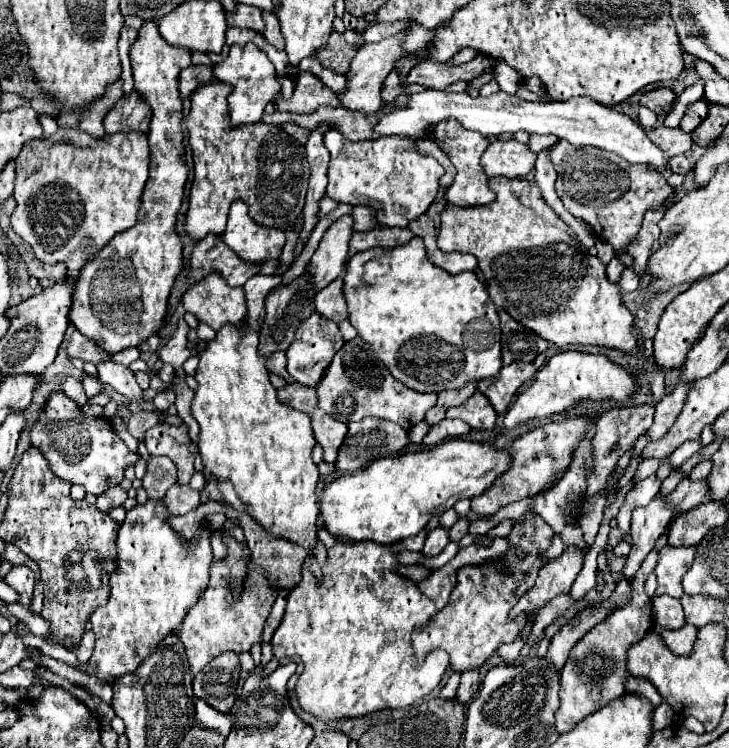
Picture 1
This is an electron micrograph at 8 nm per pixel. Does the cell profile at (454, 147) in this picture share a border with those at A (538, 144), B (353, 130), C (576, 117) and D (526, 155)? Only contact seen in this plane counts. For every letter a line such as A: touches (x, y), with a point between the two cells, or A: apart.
A: apart
B: apart
C: touches (461, 125)
D: touches (480, 161)

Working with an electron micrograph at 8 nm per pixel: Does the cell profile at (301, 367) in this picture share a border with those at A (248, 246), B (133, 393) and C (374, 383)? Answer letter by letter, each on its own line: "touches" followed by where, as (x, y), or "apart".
A: apart
B: apart
C: touches (329, 363)

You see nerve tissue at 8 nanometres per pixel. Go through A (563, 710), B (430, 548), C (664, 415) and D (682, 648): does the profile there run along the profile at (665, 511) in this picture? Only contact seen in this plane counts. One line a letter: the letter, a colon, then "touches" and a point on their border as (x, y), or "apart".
A: touches (641, 564)
B: apart
C: apart
D: apart

